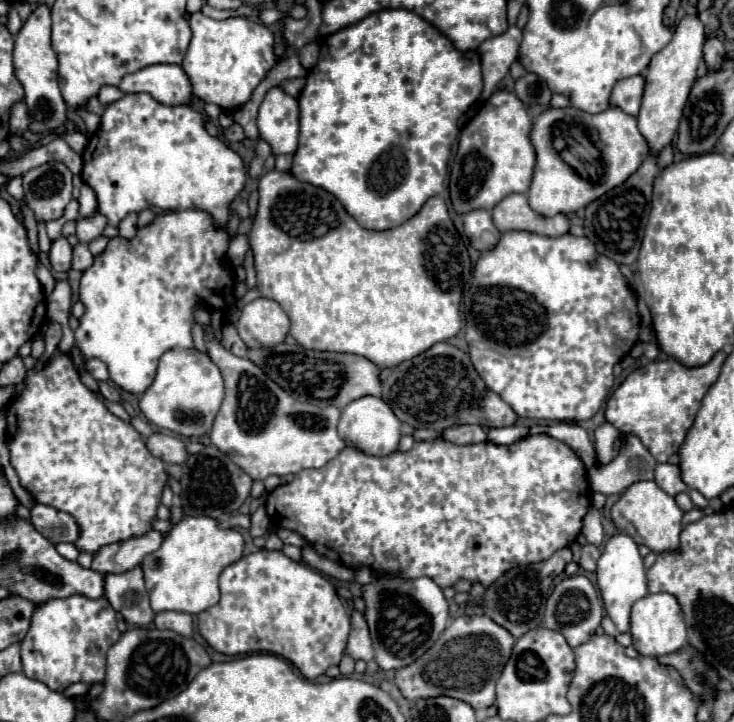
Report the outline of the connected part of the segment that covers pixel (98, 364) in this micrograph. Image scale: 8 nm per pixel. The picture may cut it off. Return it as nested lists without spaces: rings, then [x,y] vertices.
[[[86,359],[86,371],[98,381],[108,381],[108,367],[100,359]]]

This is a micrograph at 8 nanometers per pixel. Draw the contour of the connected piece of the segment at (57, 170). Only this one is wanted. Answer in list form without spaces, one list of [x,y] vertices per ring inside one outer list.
[[[44,163],[24,175],[24,195],[38,221],[52,221],[64,215],[72,199],[72,173],[60,163]]]

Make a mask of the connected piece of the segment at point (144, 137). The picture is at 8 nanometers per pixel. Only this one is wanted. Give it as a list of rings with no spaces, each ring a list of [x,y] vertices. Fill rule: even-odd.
[[[148,93],[124,95],[122,99],[112,103],[104,111],[100,129],[88,141],[82,157],[82,179],[94,189],[98,199],[98,213],[102,213],[112,227],[118,227],[118,223],[128,213],[140,213],[148,207],[158,207],[162,211],[206,211],[212,215],[216,227],[224,227],[230,215],[230,201],[244,189],[246,181],[246,169],[242,159],[220,139],[206,133],[200,113],[186,105],[162,105]]]

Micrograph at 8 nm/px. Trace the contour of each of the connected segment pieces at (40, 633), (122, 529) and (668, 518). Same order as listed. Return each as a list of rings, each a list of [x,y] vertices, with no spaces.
[[[72,595],[68,599],[50,599],[44,601],[32,617],[32,625],[26,637],[20,643],[24,675],[36,681],[42,681],[52,691],[64,691],[72,683],[102,683],[106,671],[106,651],[118,641],[120,631],[116,627],[116,611],[108,599],[84,599],[82,595]]]
[[[56,349],[52,353],[52,357],[48,359],[48,363],[42,367],[42,369],[32,369],[26,373],[24,377],[24,387],[22,391],[18,393],[18,397],[14,401],[10,401],[6,405],[6,421],[8,421],[8,451],[12,453],[12,459],[10,459],[10,465],[16,469],[18,477],[20,477],[20,485],[34,497],[36,503],[44,503],[44,505],[50,505],[50,507],[56,507],[58,511],[66,511],[70,513],[76,523],[80,525],[80,537],[78,541],[74,543],[78,551],[86,551],[90,555],[96,555],[100,547],[104,545],[112,545],[112,543],[118,543],[118,541],[126,541],[130,537],[140,537],[140,535],[146,535],[148,531],[152,531],[152,523],[156,519],[156,509],[160,505],[160,497],[162,497],[162,489],[166,485],[166,463],[162,459],[156,459],[154,455],[148,455],[148,449],[144,447],[144,441],[142,441],[142,435],[126,421],[118,419],[116,415],[112,415],[106,405],[80,381],[80,375],[78,375],[78,369],[74,367],[72,359],[68,353],[62,353],[60,349]]]
[[[654,481],[634,483],[624,491],[624,495],[612,507],[614,525],[628,533],[638,545],[646,545],[654,553],[672,553],[680,547],[682,533],[682,511],[674,497],[666,495]]]

